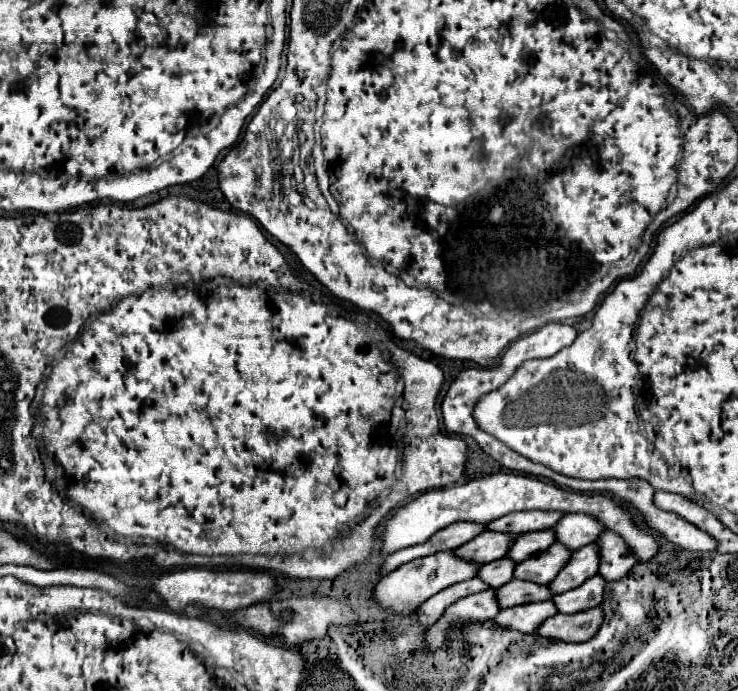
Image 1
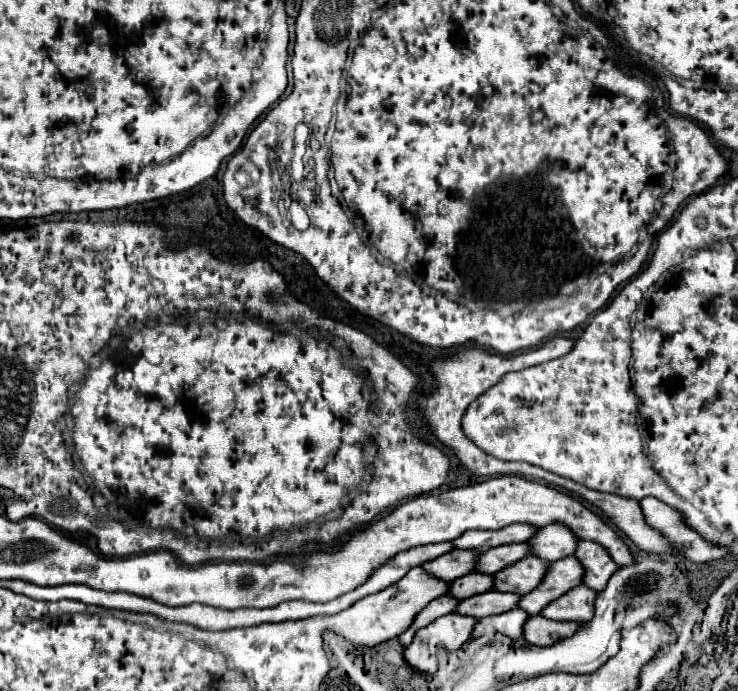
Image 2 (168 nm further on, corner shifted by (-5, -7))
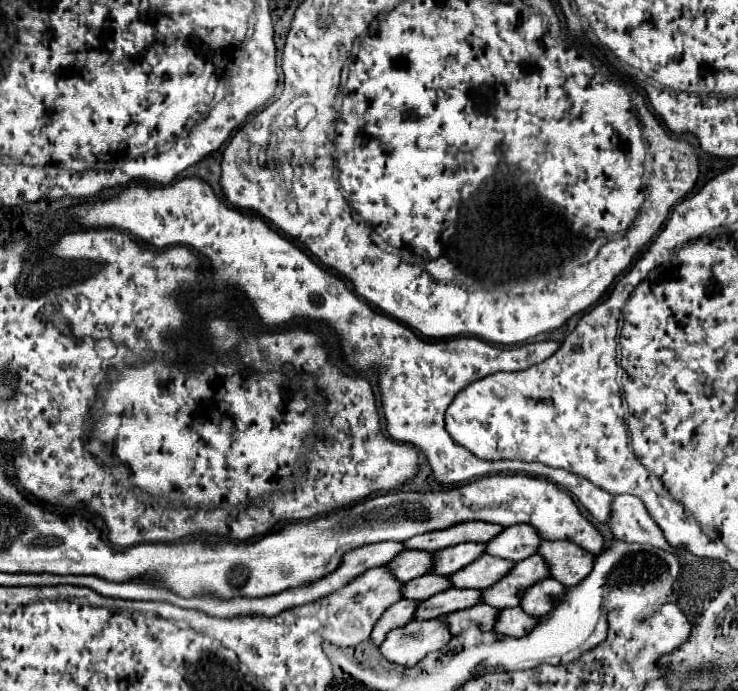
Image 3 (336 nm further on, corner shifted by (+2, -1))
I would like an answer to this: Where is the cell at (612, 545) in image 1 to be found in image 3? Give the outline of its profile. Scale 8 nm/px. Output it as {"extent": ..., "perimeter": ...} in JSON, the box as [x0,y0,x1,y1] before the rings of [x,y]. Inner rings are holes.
{"extent":[537,541,593,587],"perimeter":[[[543,541],[537,555],[549,565],[549,577],[557,579],[565,587],[577,585],[593,569],[593,553],[581,549],[569,541]]]}

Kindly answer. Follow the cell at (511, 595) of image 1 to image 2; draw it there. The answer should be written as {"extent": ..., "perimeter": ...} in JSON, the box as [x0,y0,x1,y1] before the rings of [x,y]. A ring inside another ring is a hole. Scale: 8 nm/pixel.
{"extent":[456,591,520,619],"perimeter":[[[488,591],[488,593],[480,593],[480,595],[464,599],[456,611],[464,613],[464,615],[472,615],[476,619],[482,619],[488,615],[500,615],[504,611],[516,609],[516,599],[520,599],[520,597],[512,595],[512,593]]]}

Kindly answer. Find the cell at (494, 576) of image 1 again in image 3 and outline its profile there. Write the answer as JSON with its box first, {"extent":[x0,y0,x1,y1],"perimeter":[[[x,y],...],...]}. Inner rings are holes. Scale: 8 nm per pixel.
{"extent":[401,573,449,601],"perimeter":[[[425,573],[413,581],[407,581],[403,583],[403,589],[401,589],[401,595],[405,599],[411,599],[411,601],[425,601],[427,597],[439,593],[439,591],[445,591],[449,589],[449,579],[447,577],[441,577],[441,575],[433,575],[433,573]]]}

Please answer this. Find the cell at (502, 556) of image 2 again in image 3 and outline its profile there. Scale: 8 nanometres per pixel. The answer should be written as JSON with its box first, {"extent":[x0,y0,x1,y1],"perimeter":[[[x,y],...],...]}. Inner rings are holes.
{"extent":[433,543,485,575],"perimeter":[[[461,543],[449,549],[441,549],[433,553],[433,573],[437,575],[453,575],[461,567],[469,565],[477,557],[485,553],[483,543]]]}

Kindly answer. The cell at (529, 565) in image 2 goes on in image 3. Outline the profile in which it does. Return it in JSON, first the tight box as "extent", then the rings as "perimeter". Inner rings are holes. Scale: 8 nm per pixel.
{"extent":[449,555,513,589],"perimeter":[[[481,555],[477,561],[469,563],[465,569],[459,569],[457,573],[453,573],[449,581],[455,589],[485,589],[497,583],[511,567],[513,567],[513,561]]]}

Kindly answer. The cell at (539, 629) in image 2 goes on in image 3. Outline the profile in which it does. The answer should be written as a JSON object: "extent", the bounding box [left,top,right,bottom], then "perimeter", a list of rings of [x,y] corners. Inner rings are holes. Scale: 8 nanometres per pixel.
{"extent":[495,607,537,637],"perimeter":[[[509,607],[509,609],[499,611],[495,631],[501,635],[509,635],[509,637],[523,637],[525,633],[533,629],[535,623],[537,619],[527,615],[521,607]]]}

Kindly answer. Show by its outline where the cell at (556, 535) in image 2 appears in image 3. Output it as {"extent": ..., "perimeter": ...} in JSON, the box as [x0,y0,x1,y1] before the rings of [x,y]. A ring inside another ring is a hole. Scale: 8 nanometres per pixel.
{"extent":[485,525,541,563],"perimeter":[[[513,525],[503,529],[497,537],[493,537],[493,541],[487,541],[485,553],[517,563],[525,557],[535,555],[539,543],[541,537],[535,529],[531,529],[529,525]]]}

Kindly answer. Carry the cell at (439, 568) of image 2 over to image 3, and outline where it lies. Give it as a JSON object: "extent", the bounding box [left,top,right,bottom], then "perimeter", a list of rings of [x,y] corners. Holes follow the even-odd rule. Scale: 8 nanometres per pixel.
{"extent":[387,551,433,583],"perimeter":[[[401,551],[393,561],[389,561],[387,569],[393,573],[393,577],[401,583],[407,583],[415,577],[421,577],[429,573],[433,565],[433,557],[427,551]]]}

